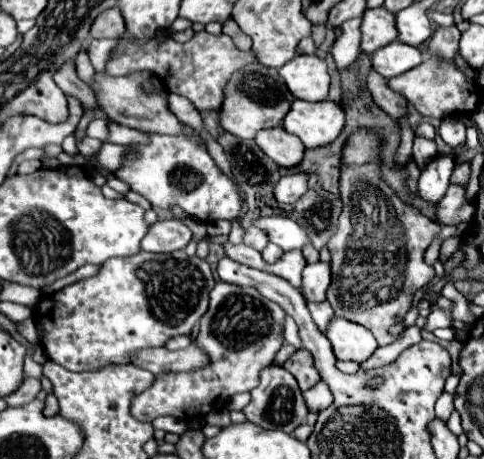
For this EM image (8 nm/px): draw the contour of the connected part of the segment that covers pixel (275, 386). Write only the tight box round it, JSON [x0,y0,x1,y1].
[243,363,307,433]

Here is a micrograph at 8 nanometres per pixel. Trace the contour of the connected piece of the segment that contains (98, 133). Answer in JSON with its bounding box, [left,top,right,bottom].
[87,119,109,143]

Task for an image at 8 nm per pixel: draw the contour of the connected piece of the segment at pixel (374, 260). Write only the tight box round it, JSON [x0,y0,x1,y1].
[327,129,441,345]

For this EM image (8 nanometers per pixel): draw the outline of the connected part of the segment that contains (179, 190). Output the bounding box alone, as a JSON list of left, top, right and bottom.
[115,135,241,223]

